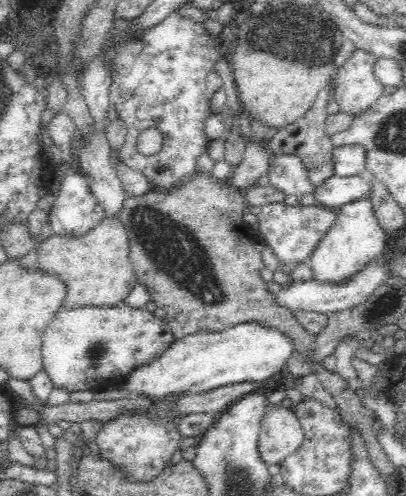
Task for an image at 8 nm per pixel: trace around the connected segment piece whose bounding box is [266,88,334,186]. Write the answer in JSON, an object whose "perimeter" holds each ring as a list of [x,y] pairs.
{"perimeter":[[[330,88],[321,90],[316,97],[312,108],[292,124],[283,126],[274,131],[274,136],[266,142],[268,150],[274,155],[290,154],[302,160],[303,168],[307,172],[308,181],[316,186],[334,175],[333,145],[331,138],[326,134],[326,105],[332,99]]]}

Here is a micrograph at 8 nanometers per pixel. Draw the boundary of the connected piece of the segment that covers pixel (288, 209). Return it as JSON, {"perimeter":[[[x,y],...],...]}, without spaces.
{"perimeter":[[[293,201],[271,202],[261,207],[258,218],[258,232],[262,241],[271,248],[280,266],[289,265],[291,268],[307,263],[322,237],[332,228],[337,218],[337,211],[330,208],[300,206]]]}

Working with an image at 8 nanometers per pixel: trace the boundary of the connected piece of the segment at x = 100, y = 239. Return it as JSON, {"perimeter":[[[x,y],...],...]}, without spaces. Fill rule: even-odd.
{"perimeter":[[[106,215],[86,235],[78,237],[53,235],[37,245],[37,268],[48,274],[56,274],[66,284],[64,308],[111,307],[118,302],[125,302],[128,294],[138,284],[138,277],[129,259],[127,236],[126,227],[120,218]]]}

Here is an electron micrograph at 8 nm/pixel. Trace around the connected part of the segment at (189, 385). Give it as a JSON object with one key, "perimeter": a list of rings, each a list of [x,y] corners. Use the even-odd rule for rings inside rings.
{"perimeter":[[[236,323],[220,332],[200,331],[176,339],[156,360],[129,372],[123,387],[145,397],[162,398],[172,392],[198,394],[236,382],[260,382],[281,375],[284,362],[294,351],[292,339],[271,326]]]}

